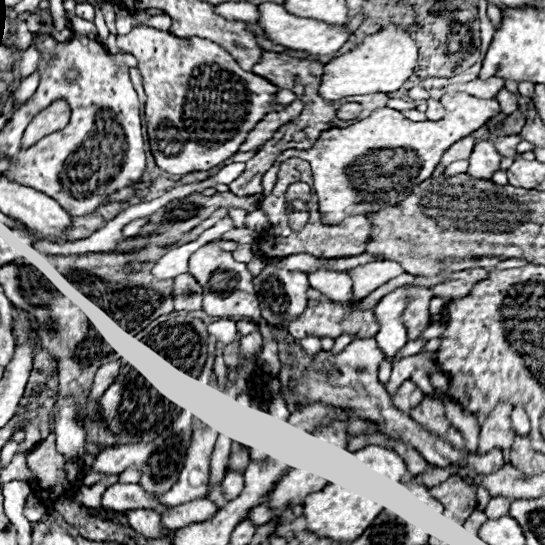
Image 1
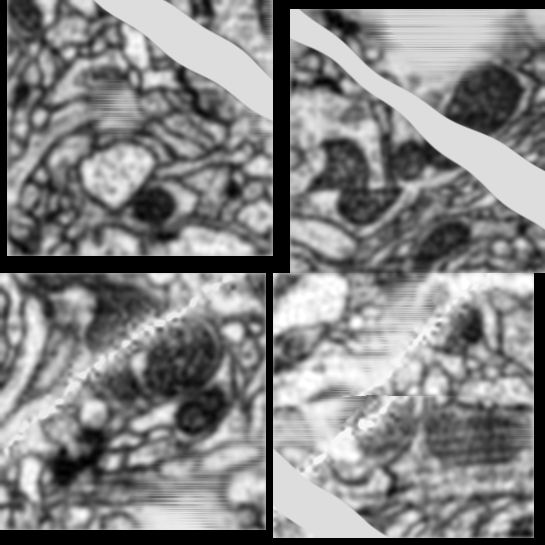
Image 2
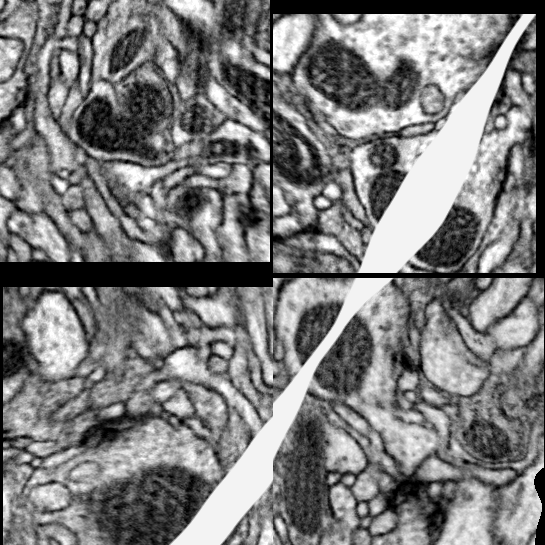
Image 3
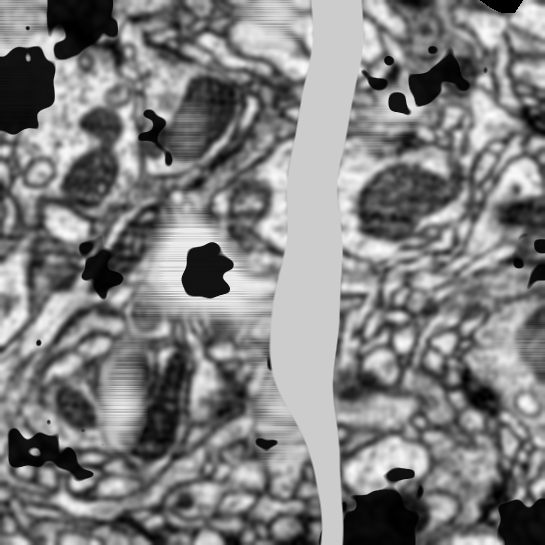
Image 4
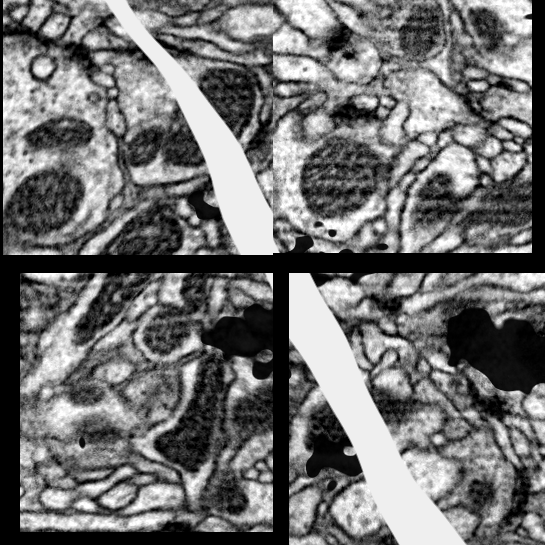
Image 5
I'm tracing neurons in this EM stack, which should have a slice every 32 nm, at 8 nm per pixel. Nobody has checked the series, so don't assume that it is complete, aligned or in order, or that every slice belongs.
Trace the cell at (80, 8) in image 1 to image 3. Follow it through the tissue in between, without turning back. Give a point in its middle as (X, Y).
(512, 80)

